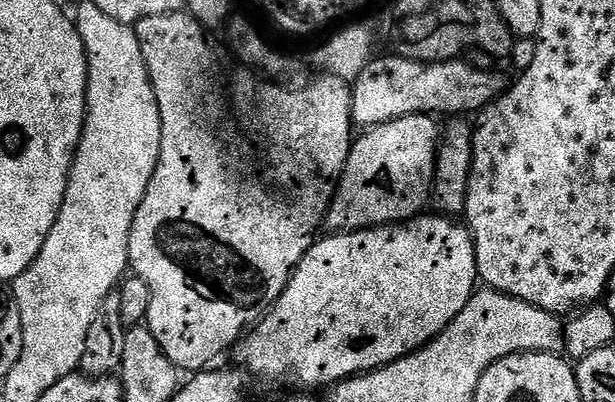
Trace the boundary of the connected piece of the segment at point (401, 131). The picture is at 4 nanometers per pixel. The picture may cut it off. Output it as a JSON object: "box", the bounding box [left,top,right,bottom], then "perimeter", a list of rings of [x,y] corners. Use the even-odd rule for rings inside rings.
{"box":[326,113,438,230],"perimeter":[[[422,113],[410,115],[363,130],[353,140],[352,153],[326,216],[329,230],[375,229],[377,225],[411,221],[425,212],[436,174],[438,125],[436,129],[432,121]]]}

